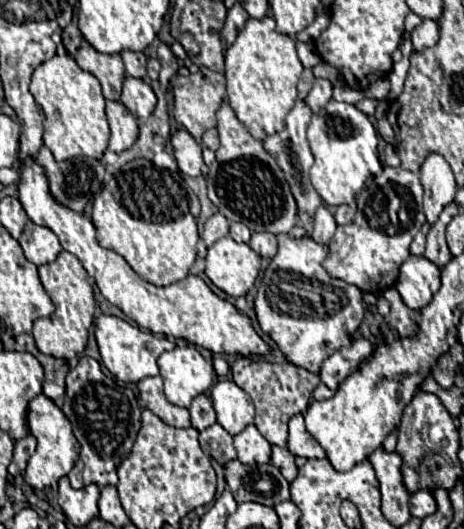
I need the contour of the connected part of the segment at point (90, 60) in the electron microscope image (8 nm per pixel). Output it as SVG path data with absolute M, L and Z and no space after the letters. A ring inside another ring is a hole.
M83 42L75 52L75 60L85 72L91 72L101 82L103 96L107 100L119 100L125 78L125 66L119 54L103 54Z

